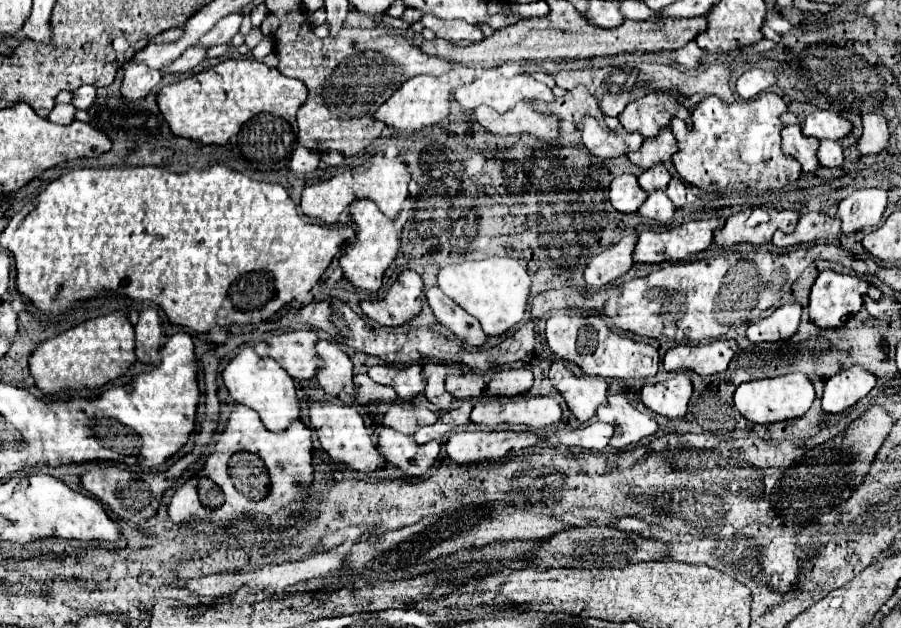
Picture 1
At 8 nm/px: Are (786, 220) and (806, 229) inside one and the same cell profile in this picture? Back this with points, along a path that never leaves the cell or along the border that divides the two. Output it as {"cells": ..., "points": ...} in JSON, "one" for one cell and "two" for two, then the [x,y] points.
{"cells":"two","points":[[771,241],[773,234],[777,232],[778,229],[781,229],[784,233],[787,234],[793,233],[801,215]]}

